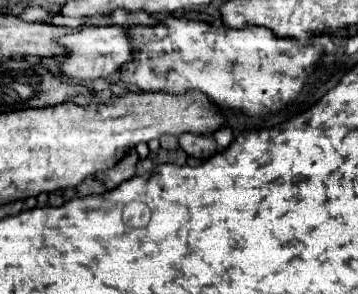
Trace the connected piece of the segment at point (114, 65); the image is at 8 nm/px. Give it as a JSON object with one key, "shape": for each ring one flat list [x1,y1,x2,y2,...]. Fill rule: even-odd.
{"shape":[[85,26,77,32,71,32,71,34,65,34,65,36,57,38,57,44,61,44,67,50,67,58,61,64,61,74,63,74,63,78,69,78,73,82,109,78,125,62,131,60,129,36,127,36,125,26,103,26,103,28]]}

